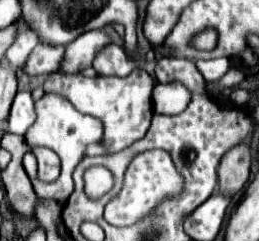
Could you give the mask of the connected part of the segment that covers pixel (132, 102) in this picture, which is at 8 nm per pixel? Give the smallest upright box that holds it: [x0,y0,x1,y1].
[43,69,153,153]

